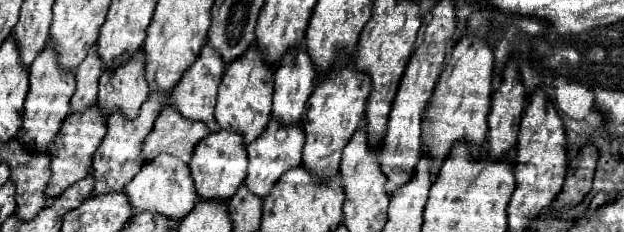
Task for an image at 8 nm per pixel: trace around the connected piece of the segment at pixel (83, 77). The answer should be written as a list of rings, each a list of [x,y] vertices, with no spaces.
[[[95,46],[89,50],[87,58],[81,62],[81,66],[75,70],[75,94],[71,96],[71,114],[85,112],[87,108],[95,106],[97,98],[97,86],[99,76],[103,70],[99,70],[99,58],[95,58]]]

